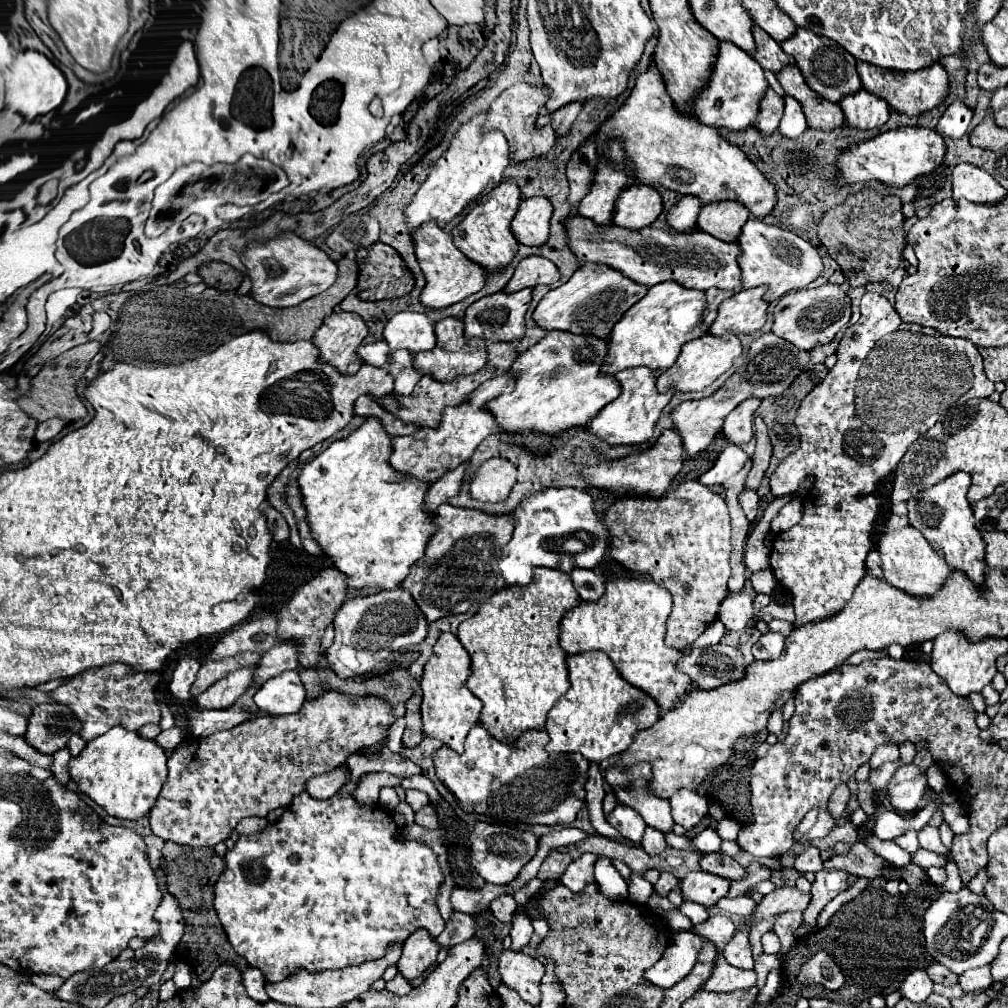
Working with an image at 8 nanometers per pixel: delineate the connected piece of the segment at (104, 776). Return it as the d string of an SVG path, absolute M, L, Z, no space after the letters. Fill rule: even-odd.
M115 727L99 737L95 737L91 743L85 745L85 749L69 761L69 773L77 781L79 791L89 795L99 807L107 811L107 815L119 817L119 819L139 819L153 807L157 795L161 793L163 783L167 781L167 753L163 747L157 745L157 741L141 737L137 731L129 731L123 727Z

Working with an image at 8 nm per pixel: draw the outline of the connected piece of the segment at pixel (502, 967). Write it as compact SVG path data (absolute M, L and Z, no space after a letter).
M505 949L499 955L499 975L501 981L519 993L519 997L531 1005L539 1005L541 991L539 983L545 973L545 967L531 955L521 951Z

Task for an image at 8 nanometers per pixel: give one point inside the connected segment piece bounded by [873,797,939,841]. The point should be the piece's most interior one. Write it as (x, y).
(888, 824)

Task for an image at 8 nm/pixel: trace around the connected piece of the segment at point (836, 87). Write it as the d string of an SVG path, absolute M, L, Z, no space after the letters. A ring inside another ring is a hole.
M797 27L795 35L789 37L787 41L783 41L781 47L783 47L785 53L795 57L797 67L801 69L807 85L815 93L819 93L823 99L837 103L841 97L861 89L861 79L859 79L859 73L857 73L857 67L855 67L857 59L849 51L845 51L841 45L837 45L835 41L829 41L827 37L819 37L809 29Z

